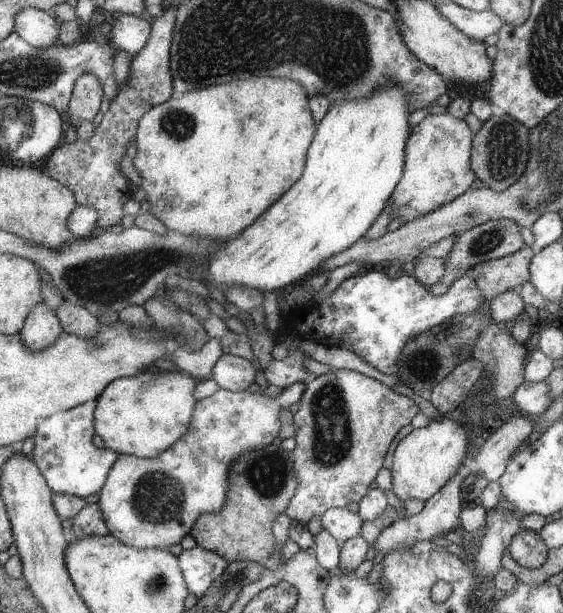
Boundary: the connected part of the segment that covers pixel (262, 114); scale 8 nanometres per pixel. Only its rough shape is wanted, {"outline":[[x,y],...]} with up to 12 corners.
{"outline":[[283,78],[151,108],[149,214],[225,242],[303,176],[317,124]]}

